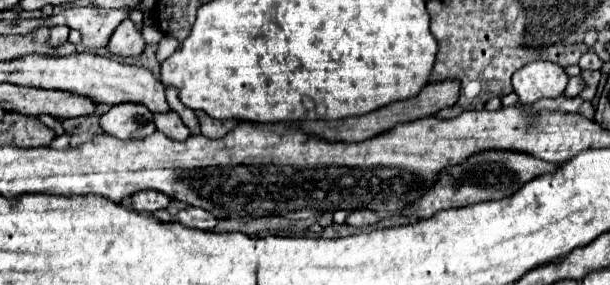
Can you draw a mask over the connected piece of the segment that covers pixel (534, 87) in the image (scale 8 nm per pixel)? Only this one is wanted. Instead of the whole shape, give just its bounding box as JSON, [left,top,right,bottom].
[513,60,569,106]

